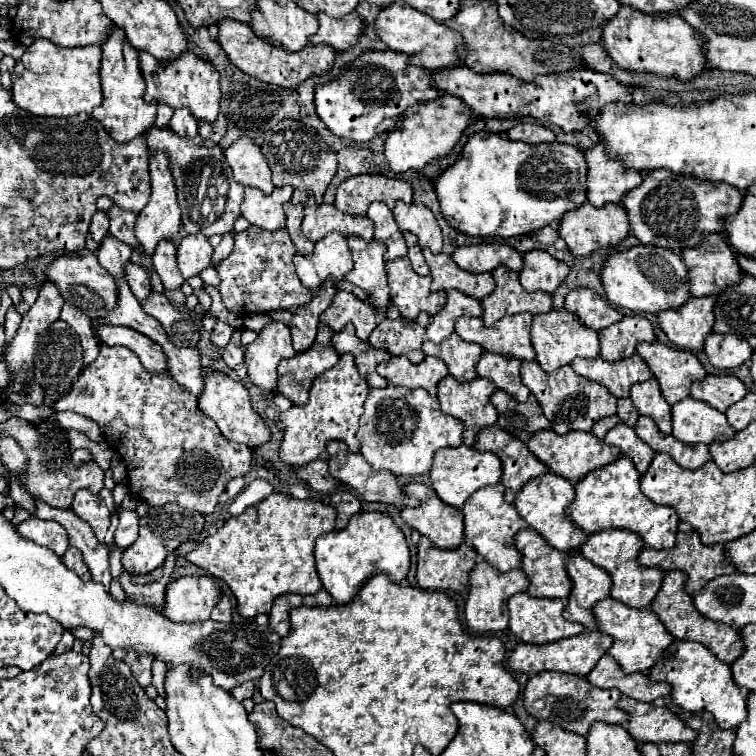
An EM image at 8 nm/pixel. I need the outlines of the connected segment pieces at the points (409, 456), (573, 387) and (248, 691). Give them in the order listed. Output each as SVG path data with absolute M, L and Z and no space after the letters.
M374 388L364 404L360 418L358 440L362 444L360 454L376 470L390 470L396 476L426 474L432 468L432 456L438 448L462 444L462 424L452 416L440 412L440 404L422 388Z
M524 360L520 368L520 378L530 388L530 392L534 392L536 400L544 410L544 416L552 422L556 434L566 434L570 430L590 432L596 420L612 416L616 412L616 398L608 392L608 388L578 376L570 366L558 368L554 372L544 372L538 362Z
M244 682L240 686L234 686L230 690L230 694L236 698L236 700L246 700L246 698L252 698L252 692L254 692L254 682Z

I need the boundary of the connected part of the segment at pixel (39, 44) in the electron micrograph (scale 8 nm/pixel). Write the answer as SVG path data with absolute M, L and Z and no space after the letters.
M36 40L16 62L10 92L14 104L36 116L72 116L78 112L90 114L102 104L100 48L60 48L50 40Z

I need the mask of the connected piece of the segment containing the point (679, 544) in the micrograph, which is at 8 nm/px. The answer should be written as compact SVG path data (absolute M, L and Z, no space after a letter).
M680 530L676 534L676 544L670 550L654 550L654 548L644 548L638 556L640 566L652 566L652 568L660 568L660 570L680 570L684 574L688 574L688 582L684 586L684 590L688 594L694 594L698 590L702 590L706 586L706 582L714 580L718 574L728 574L734 572L734 566L724 558L724 546L704 546L698 540L698 532L696 530Z

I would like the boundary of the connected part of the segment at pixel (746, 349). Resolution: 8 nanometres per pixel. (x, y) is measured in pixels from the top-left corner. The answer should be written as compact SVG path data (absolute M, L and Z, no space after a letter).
M712 334L708 336L706 344L704 344L704 352L710 360L712 366L720 368L720 370L728 370L728 368L738 368L744 362L748 362L752 358L752 348L746 340L738 338L738 336L724 336L724 334Z

